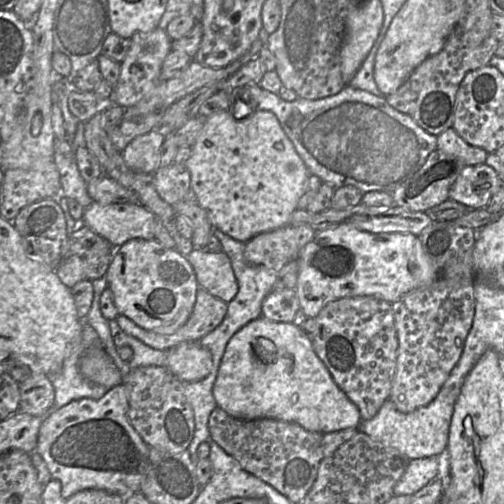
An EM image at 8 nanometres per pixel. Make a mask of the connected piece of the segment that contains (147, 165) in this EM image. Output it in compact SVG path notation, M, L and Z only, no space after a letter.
M157 130L135 137L122 152L125 164L136 172L153 174L158 167L163 138Z

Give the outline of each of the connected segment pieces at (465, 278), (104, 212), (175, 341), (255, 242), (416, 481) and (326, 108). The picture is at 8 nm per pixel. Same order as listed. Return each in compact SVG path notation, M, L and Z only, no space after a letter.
M433 220L418 238L424 252L436 268L437 276L431 284L412 290L392 303L398 353L389 399L402 413L410 413L426 406L437 396L461 356L475 313L476 275L472 253L476 242L476 231L456 225L452 221Z
M93 201L84 209L81 220L114 248L119 248L131 239L155 238L155 215L140 203L102 205Z
M198 288L193 310L187 321L172 334L158 334L141 328L130 318L118 314L116 322L128 335L155 350L169 350L183 342L199 342L224 319L228 303Z
M307 225L284 226L259 234L246 242L244 258L248 264L264 266L278 273L287 263L297 258L300 250L313 239L315 234L316 231Z
M439 456L411 460L394 487L394 496L411 496L437 478Z
M276 71L266 72L259 85L262 91L256 109L270 111L276 115L310 174L319 177L323 183L335 189L355 186L363 194L371 191L391 193L422 167L428 156L437 150L438 136L426 132L409 115L391 107L383 95L375 96L346 85L333 96L316 100L298 98L285 101L278 95L283 84Z

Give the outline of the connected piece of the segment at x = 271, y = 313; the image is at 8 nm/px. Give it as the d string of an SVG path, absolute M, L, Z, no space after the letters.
M273 289L262 304L263 317L283 323L291 323L300 309L295 289Z

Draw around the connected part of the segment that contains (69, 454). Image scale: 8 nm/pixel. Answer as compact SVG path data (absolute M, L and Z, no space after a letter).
M119 384L111 388L100 399L82 398L79 400L73 400L70 403L62 406L61 408L53 410L44 416L44 419L39 429L35 451L45 461L51 474L51 477L53 479L58 479L61 482L61 495L63 498L69 498L73 494L84 489L106 490L108 492L119 494L123 497L127 497L135 492L141 491L141 483L150 469L150 461L149 461L150 447L142 440L140 435L130 424L128 418L128 411L129 405L127 400L126 389L122 384Z

